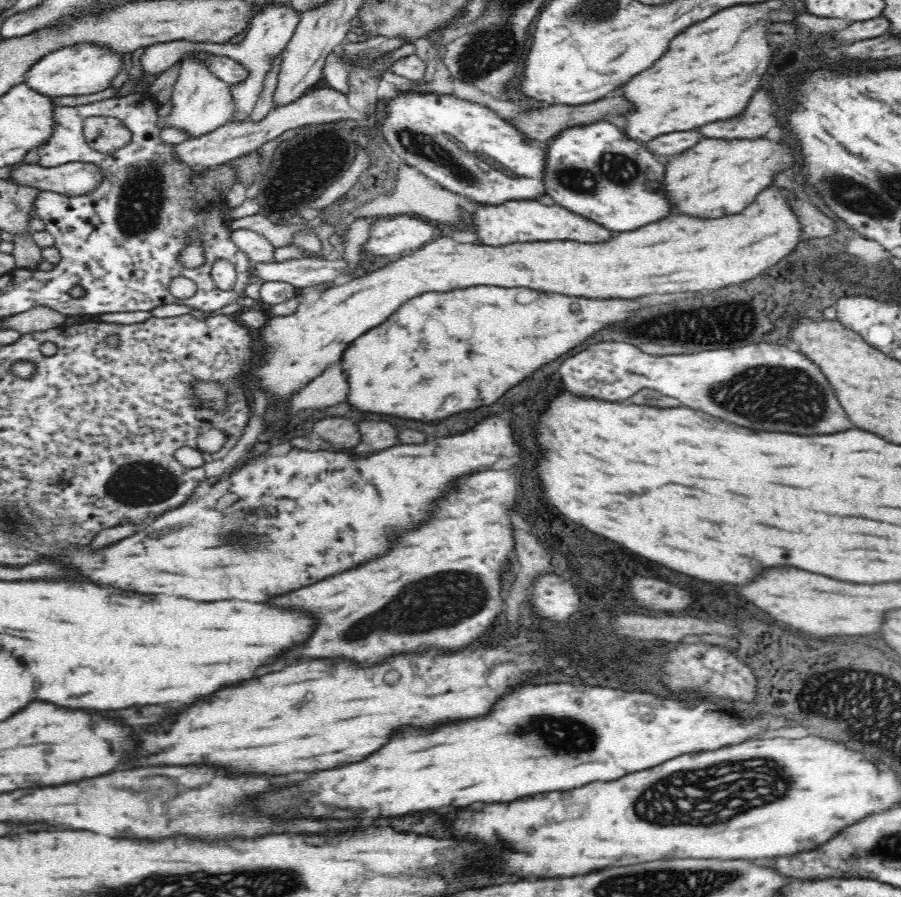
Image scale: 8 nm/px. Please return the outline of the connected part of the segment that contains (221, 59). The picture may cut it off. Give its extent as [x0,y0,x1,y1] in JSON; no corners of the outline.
[180,53,248,85]

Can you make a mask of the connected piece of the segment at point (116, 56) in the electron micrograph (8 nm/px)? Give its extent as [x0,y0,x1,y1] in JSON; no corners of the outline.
[26,42,125,97]

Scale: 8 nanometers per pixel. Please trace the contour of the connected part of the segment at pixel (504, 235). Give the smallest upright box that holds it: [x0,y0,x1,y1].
[474,201,614,246]

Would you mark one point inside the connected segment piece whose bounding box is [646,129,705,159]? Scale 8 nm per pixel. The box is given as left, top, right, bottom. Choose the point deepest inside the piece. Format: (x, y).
(666, 145)

